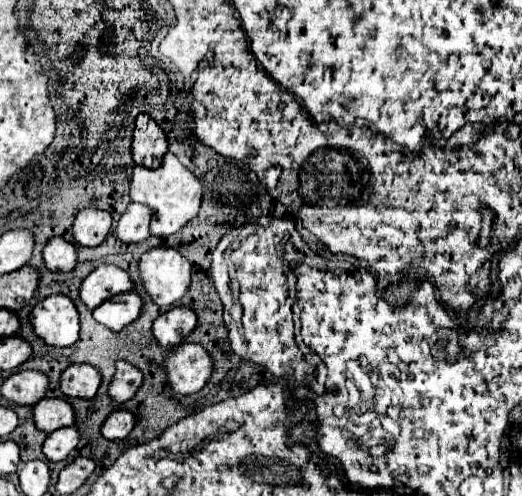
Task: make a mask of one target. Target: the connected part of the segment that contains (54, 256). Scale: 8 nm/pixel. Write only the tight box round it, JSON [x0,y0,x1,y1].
[43,238,77,272]

